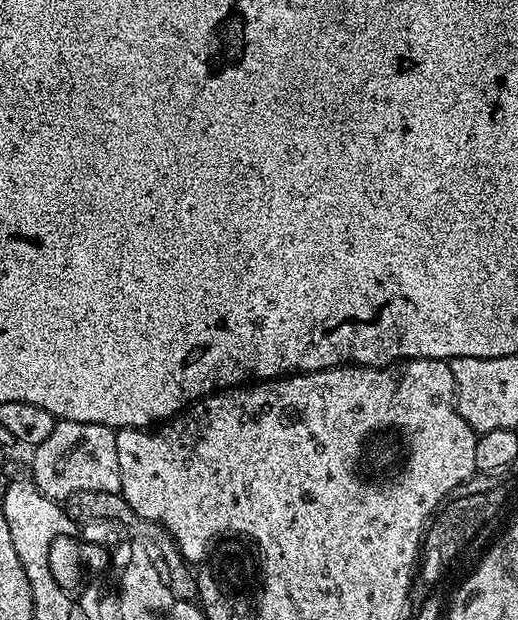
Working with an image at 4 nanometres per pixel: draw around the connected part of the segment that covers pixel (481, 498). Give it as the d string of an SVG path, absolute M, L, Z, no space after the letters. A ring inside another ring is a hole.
M485 493L472 494L469 497L457 498L444 503L436 511L433 519L425 529L425 535L421 541L421 567L413 581L411 599L422 602L428 599L431 587L443 576L447 563L482 530L487 524L487 512L495 508L493 499Z

